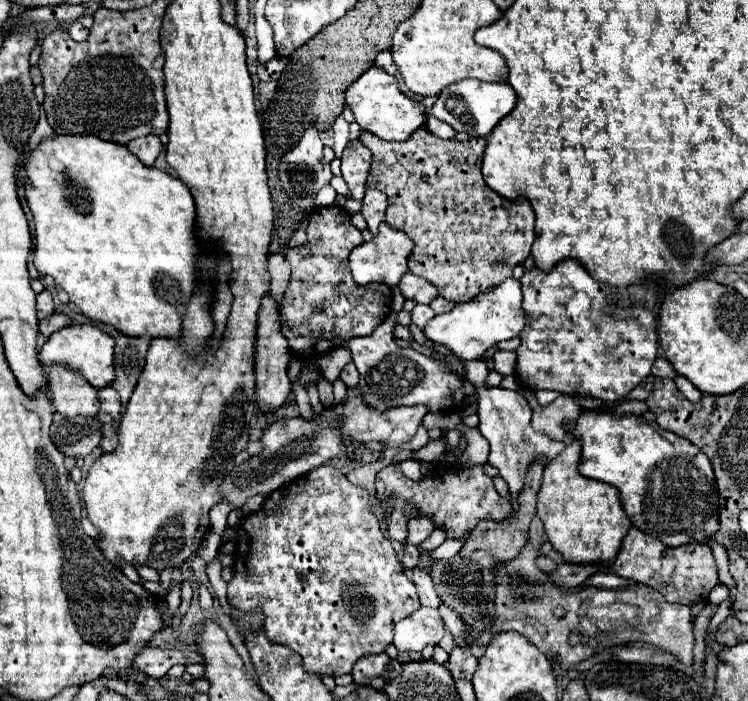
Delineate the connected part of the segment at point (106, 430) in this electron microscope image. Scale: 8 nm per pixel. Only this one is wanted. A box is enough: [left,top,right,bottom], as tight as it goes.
[98,385,122,451]

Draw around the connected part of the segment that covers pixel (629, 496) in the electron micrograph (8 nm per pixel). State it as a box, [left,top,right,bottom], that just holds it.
[572,411,718,547]

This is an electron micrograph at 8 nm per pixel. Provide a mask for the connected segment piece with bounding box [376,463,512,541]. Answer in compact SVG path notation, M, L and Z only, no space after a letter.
M388 463L376 475L376 493L378 493L378 499L390 497L390 495L394 495L394 499L396 499L392 515L388 515L388 517L384 515L384 519L386 519L390 539L398 539L398 541L406 539L408 517L404 517L404 513L402 513L404 501L416 503L416 507L420 509L422 515L430 515L436 525L444 525L448 531L448 537L464 537L478 525L478 521L482 521L482 519L502 521L512 511L510 501L498 495L492 479L488 475L484 475L482 465L476 465L472 469L438 465L430 477L420 479L420 481L410 481L408 477L402 475L398 463Z

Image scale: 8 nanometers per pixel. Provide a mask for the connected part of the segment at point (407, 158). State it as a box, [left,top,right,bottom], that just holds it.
[360,127,534,303]

